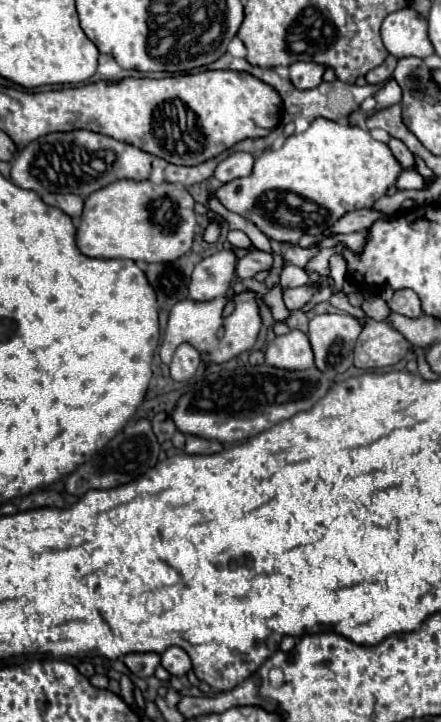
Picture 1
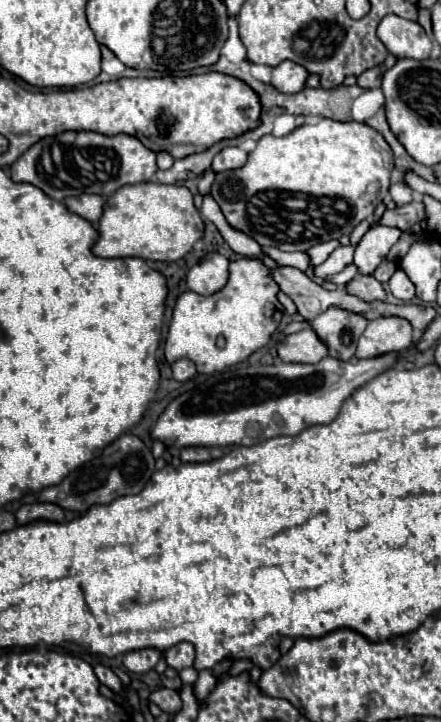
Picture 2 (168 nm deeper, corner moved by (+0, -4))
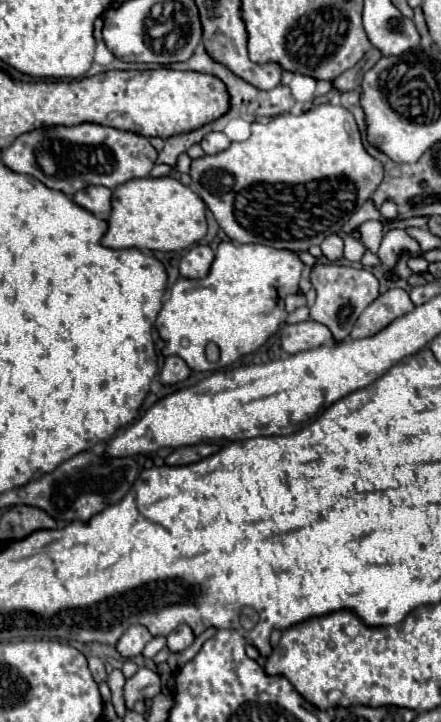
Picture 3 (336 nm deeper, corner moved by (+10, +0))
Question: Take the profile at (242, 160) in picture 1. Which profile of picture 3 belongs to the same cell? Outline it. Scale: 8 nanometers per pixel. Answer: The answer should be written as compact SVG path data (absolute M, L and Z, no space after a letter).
M211 132L201 140L201 148L205 150L205 154L217 154L217 152L225 150L229 144L231 144L231 140L223 132Z

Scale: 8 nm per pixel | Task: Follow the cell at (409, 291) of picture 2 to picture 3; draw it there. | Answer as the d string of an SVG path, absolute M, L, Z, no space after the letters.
M393 228L393 230L389 230L389 232L383 234L383 240L381 240L377 256L381 258L381 266L383 266L385 274L397 264L397 252L403 250L403 248L413 248L411 244L417 244L417 240L413 240L407 234L407 230Z

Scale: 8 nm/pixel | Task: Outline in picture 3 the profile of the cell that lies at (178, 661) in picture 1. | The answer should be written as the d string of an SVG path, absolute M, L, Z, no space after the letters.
M179 624L169 636L167 636L167 646L171 652L183 652L185 648L189 648L195 640L193 630L187 624Z

